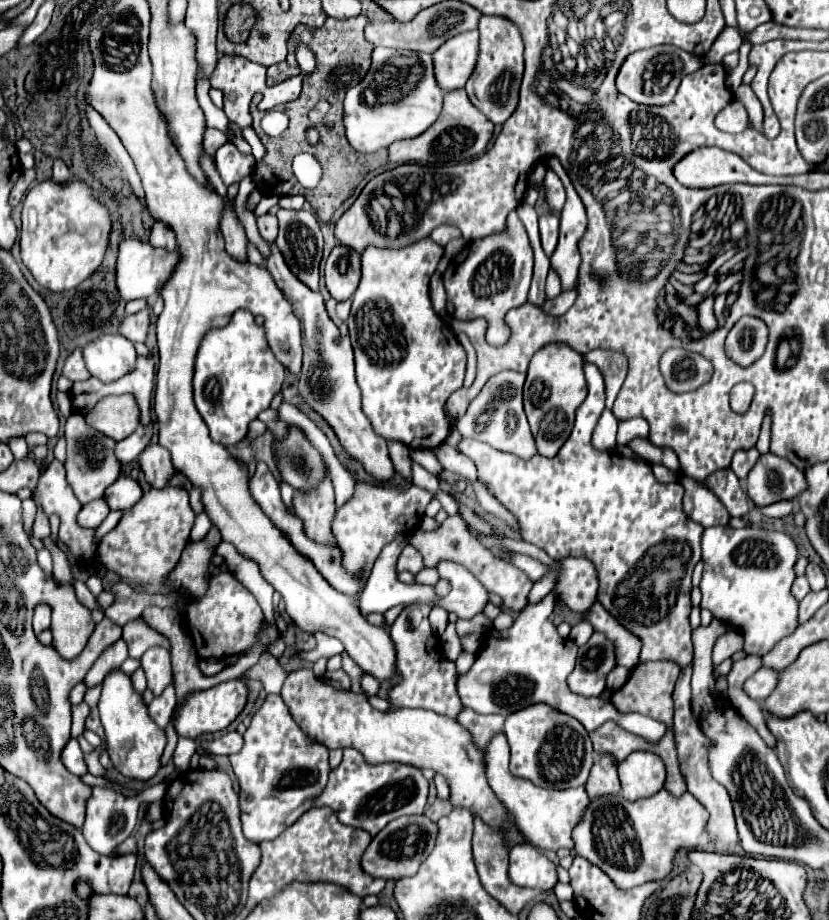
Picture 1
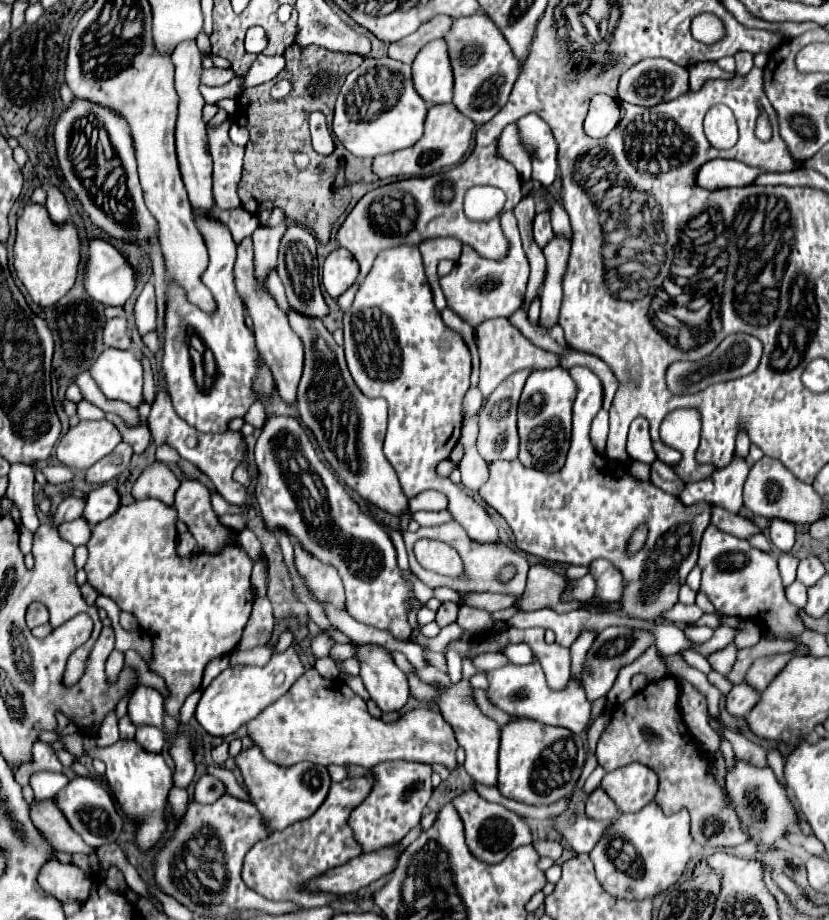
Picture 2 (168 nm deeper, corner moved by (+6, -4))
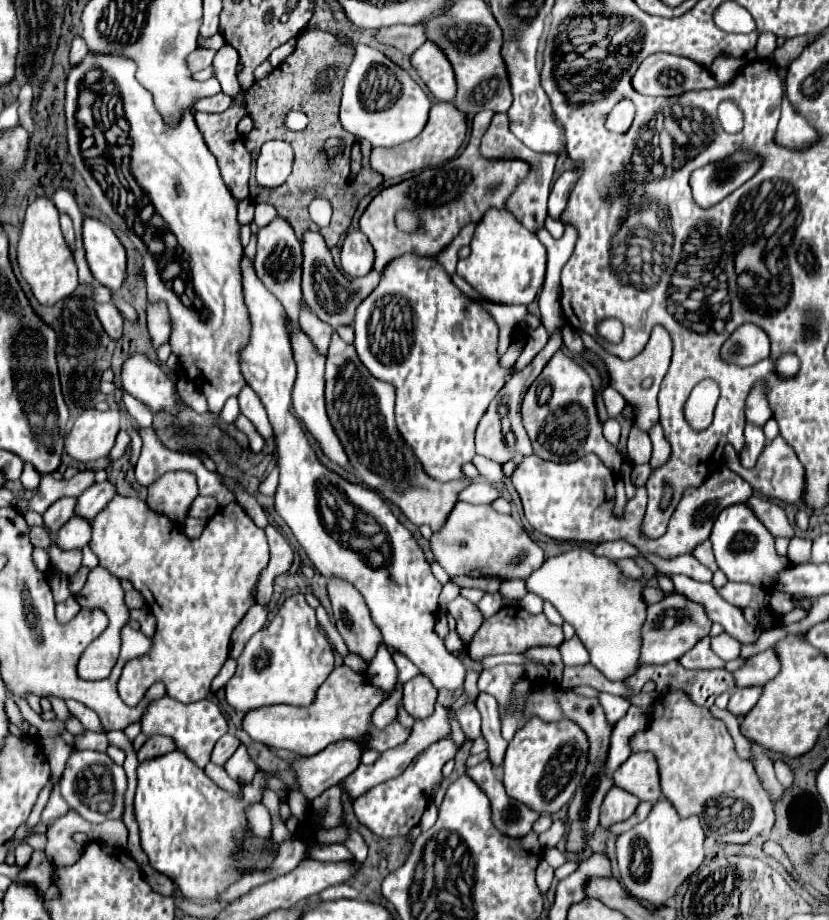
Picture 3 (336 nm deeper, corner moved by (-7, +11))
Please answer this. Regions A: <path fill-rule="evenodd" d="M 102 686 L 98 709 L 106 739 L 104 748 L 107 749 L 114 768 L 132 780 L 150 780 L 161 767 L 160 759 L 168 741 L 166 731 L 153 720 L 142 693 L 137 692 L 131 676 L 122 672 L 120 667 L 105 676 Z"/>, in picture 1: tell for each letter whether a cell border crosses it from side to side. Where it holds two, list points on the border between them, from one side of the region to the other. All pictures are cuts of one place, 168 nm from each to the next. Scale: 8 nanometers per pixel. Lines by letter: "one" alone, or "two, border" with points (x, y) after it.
A: one

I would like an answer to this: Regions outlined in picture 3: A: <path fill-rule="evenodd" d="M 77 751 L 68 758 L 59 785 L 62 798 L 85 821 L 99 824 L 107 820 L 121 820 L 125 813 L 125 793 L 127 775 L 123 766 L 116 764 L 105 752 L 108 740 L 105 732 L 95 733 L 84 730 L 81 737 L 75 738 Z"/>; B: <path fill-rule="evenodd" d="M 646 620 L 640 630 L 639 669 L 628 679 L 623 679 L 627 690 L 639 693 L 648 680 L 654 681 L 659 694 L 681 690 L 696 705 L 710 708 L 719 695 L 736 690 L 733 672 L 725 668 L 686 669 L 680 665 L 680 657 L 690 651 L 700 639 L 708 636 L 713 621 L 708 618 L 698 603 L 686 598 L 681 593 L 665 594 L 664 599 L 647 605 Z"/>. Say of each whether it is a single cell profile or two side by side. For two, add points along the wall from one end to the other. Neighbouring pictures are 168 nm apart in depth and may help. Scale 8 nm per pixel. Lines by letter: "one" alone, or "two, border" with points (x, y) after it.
A: two, border (77, 750), (89, 749), (104, 752)
B: two, border (678, 660), (669, 660), (661, 664), (644, 663), (640, 665)

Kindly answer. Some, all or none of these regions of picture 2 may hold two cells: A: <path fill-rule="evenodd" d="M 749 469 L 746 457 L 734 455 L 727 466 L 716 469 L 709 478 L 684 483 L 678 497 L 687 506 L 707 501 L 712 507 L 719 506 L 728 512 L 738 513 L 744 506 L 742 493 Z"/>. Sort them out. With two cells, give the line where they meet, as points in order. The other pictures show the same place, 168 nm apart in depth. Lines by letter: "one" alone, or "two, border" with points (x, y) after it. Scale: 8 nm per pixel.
A: one

